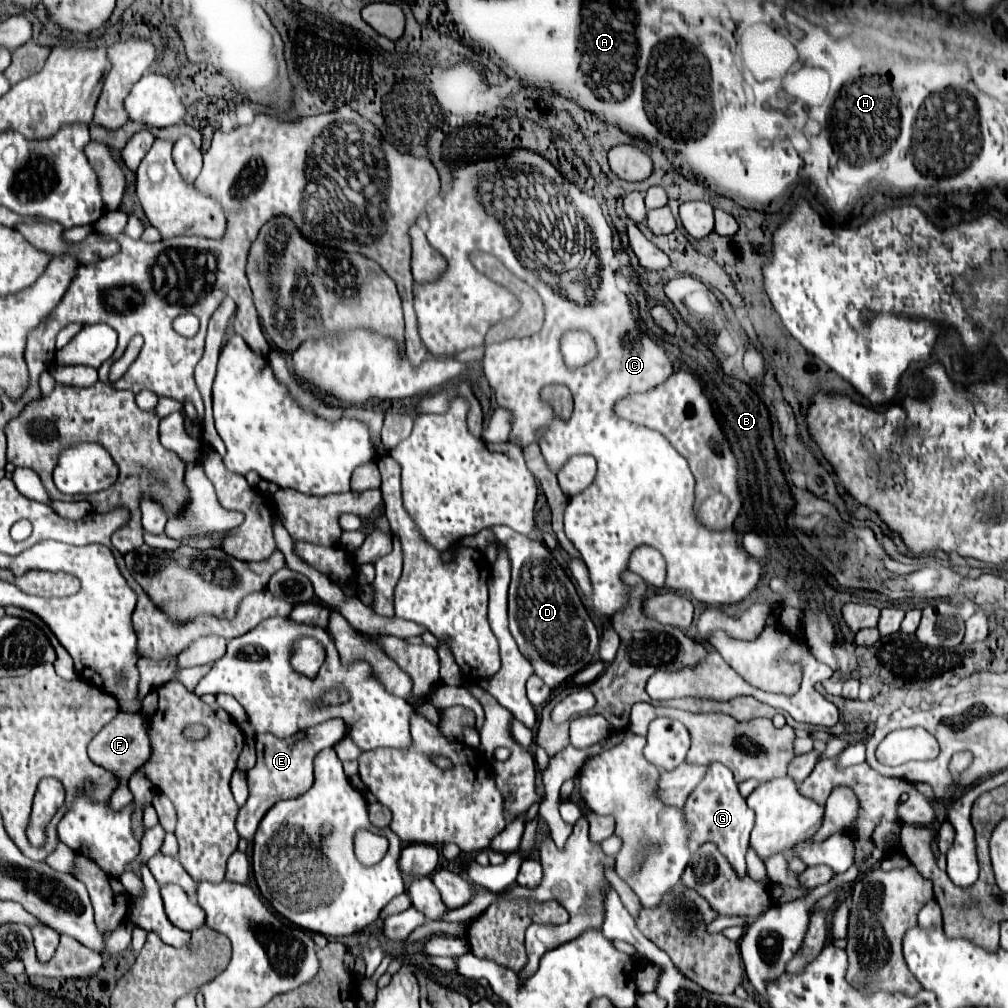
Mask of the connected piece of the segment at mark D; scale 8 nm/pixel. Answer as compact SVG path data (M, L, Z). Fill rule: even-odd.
M493 526L492 530L495 540L484 551L487 561L494 562L497 544L503 543L507 544L513 566L509 586L509 630L535 674L553 688L595 662L599 632L579 600L573 582L543 542L517 534L507 526Z

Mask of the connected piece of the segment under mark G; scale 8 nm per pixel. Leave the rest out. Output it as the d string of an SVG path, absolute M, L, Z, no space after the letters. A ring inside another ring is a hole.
M711 762L705 772L705 780L697 784L697 790L693 790L683 806L683 818L689 824L689 840L695 844L713 842L717 850L729 860L731 868L739 878L745 878L745 852L749 848L749 834L753 828L755 814L749 810L745 798L737 790L737 782L733 780L733 774L727 770L727 766L719 762Z

